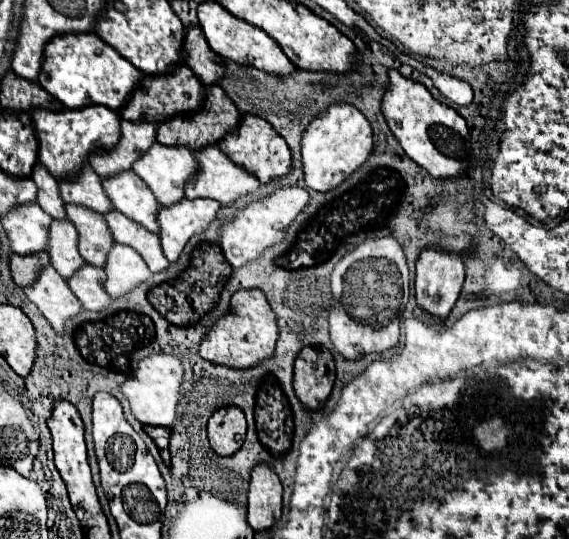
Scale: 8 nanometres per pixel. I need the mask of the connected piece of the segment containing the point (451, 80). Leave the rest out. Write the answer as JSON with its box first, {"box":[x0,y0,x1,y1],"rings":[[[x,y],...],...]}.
{"box":[401,55,473,105],"rings":[[[401,55],[401,61],[407,63],[407,65],[411,65],[411,67],[415,67],[415,69],[421,71],[421,73],[425,73],[427,77],[431,77],[431,81],[435,83],[435,87],[437,87],[449,101],[453,101],[453,103],[457,103],[457,105],[469,105],[469,103],[473,101],[473,91],[471,91],[471,87],[469,87],[465,81],[455,79],[455,77],[445,75],[445,73],[439,73],[439,71],[435,71],[435,69],[431,69],[431,67],[425,67],[423,63],[419,63],[419,61],[415,61],[413,57],[407,57],[407,55]]]}

